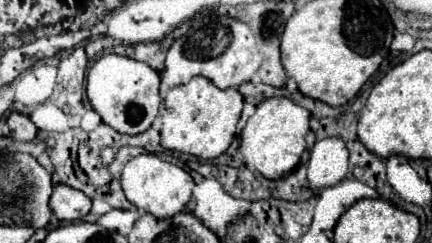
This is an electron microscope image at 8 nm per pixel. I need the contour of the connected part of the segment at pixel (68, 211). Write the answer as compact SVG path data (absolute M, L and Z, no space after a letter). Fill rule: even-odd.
M58 183L50 197L50 205L54 211L51 224L53 221L78 221L90 213L92 199L66 183Z

